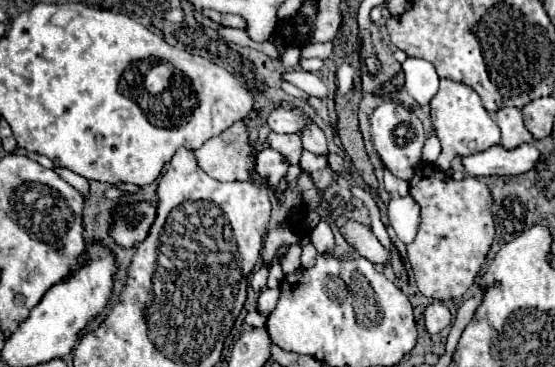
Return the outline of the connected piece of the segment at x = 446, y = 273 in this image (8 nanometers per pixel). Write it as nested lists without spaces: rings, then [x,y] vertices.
[[[420,165],[410,181],[410,195],[420,205],[418,233],[408,245],[408,261],[418,289],[428,299],[460,299],[476,281],[494,243],[490,191],[486,183],[476,177],[456,181],[440,169],[428,173],[426,165]]]

